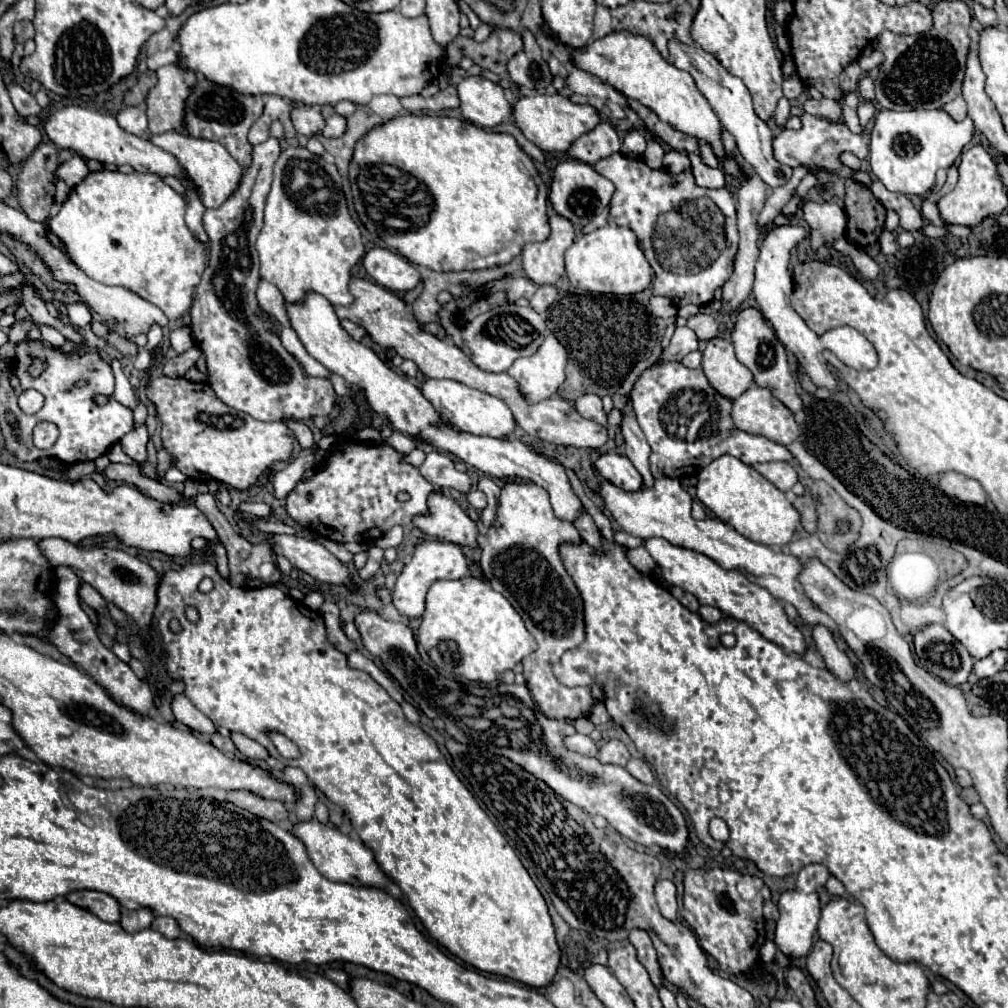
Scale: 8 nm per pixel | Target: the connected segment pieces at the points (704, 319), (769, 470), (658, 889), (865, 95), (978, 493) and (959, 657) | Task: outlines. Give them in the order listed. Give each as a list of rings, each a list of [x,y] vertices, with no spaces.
[[[697,314],[691,318],[691,330],[697,334],[699,340],[707,342],[711,338],[717,336],[719,328],[717,328],[717,322],[713,316],[707,316],[707,314]]]
[[[767,462],[767,464],[755,464],[753,466],[759,474],[763,474],[769,482],[773,482],[779,490],[787,492],[797,482],[797,472],[787,462]]]
[[[659,880],[655,884],[655,900],[665,918],[669,920],[677,918],[677,888],[671,880]]]
[[[869,76],[861,78],[857,92],[859,92],[859,96],[861,96],[863,100],[867,100],[867,102],[873,102],[873,100],[875,100],[875,86],[873,86],[873,80],[871,80]]]
[[[947,472],[941,476],[939,484],[947,496],[953,496],[965,504],[983,506],[987,502],[987,494],[985,494],[983,486],[969,476],[963,476],[957,472]]]
[[[929,624],[917,630],[913,634],[913,646],[919,664],[927,672],[939,676],[949,686],[967,682],[975,660],[943,624]]]

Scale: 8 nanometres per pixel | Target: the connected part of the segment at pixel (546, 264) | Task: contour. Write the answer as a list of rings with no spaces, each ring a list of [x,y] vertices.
[[[549,218],[551,236],[545,242],[527,244],[521,252],[523,270],[535,284],[557,284],[565,276],[563,254],[575,242],[575,228],[567,218]]]

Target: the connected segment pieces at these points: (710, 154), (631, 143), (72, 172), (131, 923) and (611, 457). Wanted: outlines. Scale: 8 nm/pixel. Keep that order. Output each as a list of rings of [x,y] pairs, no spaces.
[[[701,140],[701,142],[699,142],[699,146],[701,146],[701,160],[703,160],[707,166],[717,168],[717,166],[719,166],[719,158],[717,158],[717,154],[713,152],[711,144],[709,144],[709,142],[705,142],[705,140]]]
[[[631,130],[631,132],[625,136],[625,140],[623,140],[623,150],[621,150],[621,152],[623,152],[627,158],[641,158],[643,152],[645,152],[645,146],[647,146],[645,138],[643,138],[637,130]]]
[[[75,154],[71,160],[61,162],[61,164],[57,166],[55,174],[57,174],[59,180],[63,180],[67,186],[73,188],[73,186],[77,186],[79,182],[83,182],[83,178],[89,174],[89,168],[87,168],[85,160]]]
[[[121,908],[121,928],[129,934],[133,932],[139,932],[139,930],[145,930],[149,928],[153,922],[153,914],[151,910],[147,908],[139,908],[139,910],[127,910],[127,908]]]
[[[603,454],[595,462],[599,474],[609,480],[611,484],[627,490],[627,492],[637,492],[643,490],[643,476],[637,472],[637,468],[631,464],[627,456],[619,454]]]

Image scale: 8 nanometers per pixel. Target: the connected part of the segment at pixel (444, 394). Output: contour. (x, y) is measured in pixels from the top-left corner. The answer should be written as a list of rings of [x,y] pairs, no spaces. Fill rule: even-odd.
[[[427,378],[421,384],[421,392],[423,396],[435,406],[435,410],[441,414],[443,422],[457,426],[459,430],[471,432],[471,434],[479,434],[479,436],[509,436],[515,428],[515,420],[511,410],[507,408],[505,402],[501,402],[499,398],[485,394],[481,390],[473,390],[461,382],[455,380],[433,380]]]

